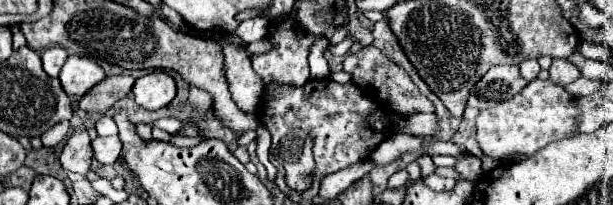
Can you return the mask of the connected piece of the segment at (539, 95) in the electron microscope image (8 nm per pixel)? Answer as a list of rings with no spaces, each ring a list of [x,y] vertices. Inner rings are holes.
[[[531,80],[519,94],[515,94],[511,100],[501,102],[499,106],[481,110],[479,118],[476,119],[477,141],[483,152],[483,172],[493,170],[501,158],[523,152],[527,156],[535,154],[543,146],[555,140],[563,140],[577,132],[575,128],[575,116],[579,114],[577,98],[553,84],[551,80]]]

